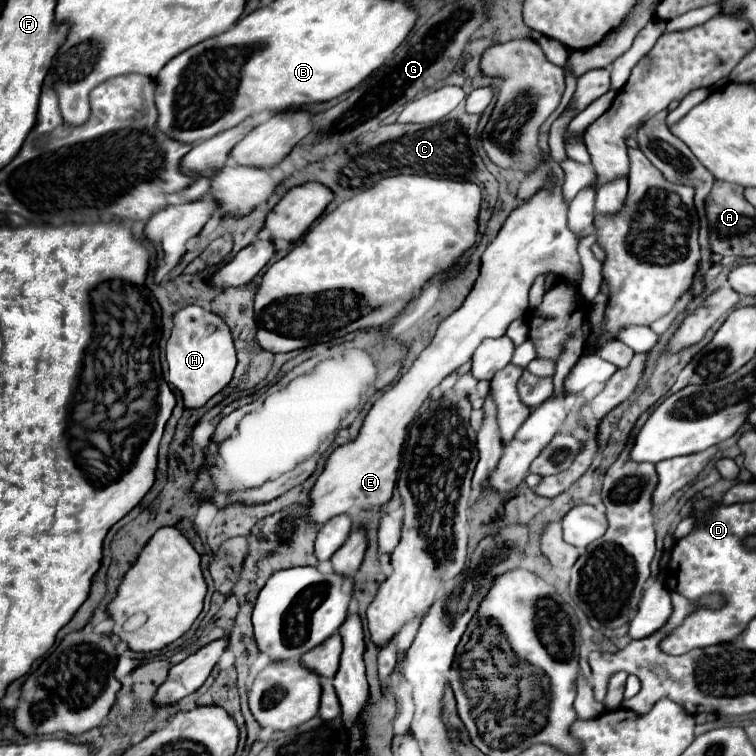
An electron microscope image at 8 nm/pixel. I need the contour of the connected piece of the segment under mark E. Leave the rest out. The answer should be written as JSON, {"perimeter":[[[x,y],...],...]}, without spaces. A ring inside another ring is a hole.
{"perimeter":[[[566,72],[565,83],[566,89],[560,106],[541,126],[538,141],[545,161],[551,164],[556,184],[552,188],[540,190],[530,200],[524,200],[520,206],[512,210],[512,214],[506,218],[494,242],[482,254],[480,276],[472,292],[460,306],[460,310],[456,310],[446,320],[442,320],[432,342],[420,352],[420,356],[414,360],[410,370],[398,382],[386,388],[386,392],[372,404],[372,408],[368,410],[362,422],[358,438],[344,446],[334,448],[334,452],[328,456],[322,474],[318,476],[318,480],[308,492],[308,500],[310,500],[308,522],[312,526],[322,528],[330,518],[338,514],[354,512],[354,510],[370,510],[390,500],[398,476],[400,452],[408,428],[418,418],[422,404],[426,402],[430,392],[436,386],[440,386],[440,382],[446,376],[454,374],[462,364],[466,364],[472,358],[474,350],[484,338],[504,336],[510,322],[526,314],[528,290],[536,280],[536,276],[544,272],[552,272],[556,276],[568,276],[568,278],[572,276],[578,282],[582,280],[582,266],[576,252],[578,238],[566,226],[568,200],[564,200],[562,196],[564,170],[551,160],[548,145],[550,126],[571,100],[577,79]]]}

